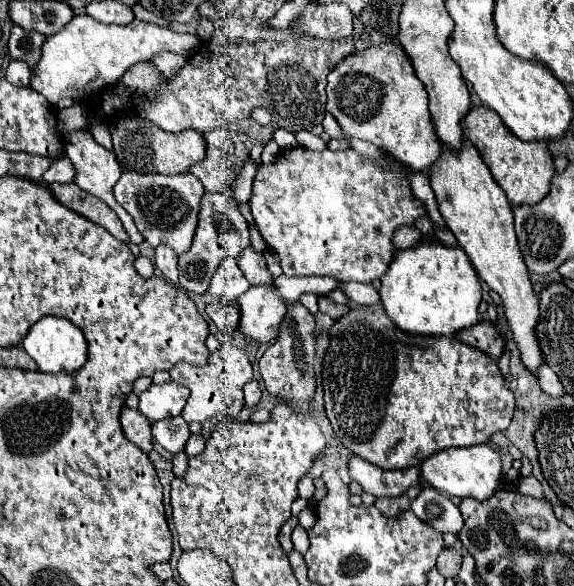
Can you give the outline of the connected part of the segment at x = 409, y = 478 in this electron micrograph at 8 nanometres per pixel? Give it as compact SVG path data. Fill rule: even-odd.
M359 456L349 460L351 480L359 482L365 492L373 496L399 496L407 488L419 484L419 468L405 470L383 470Z

